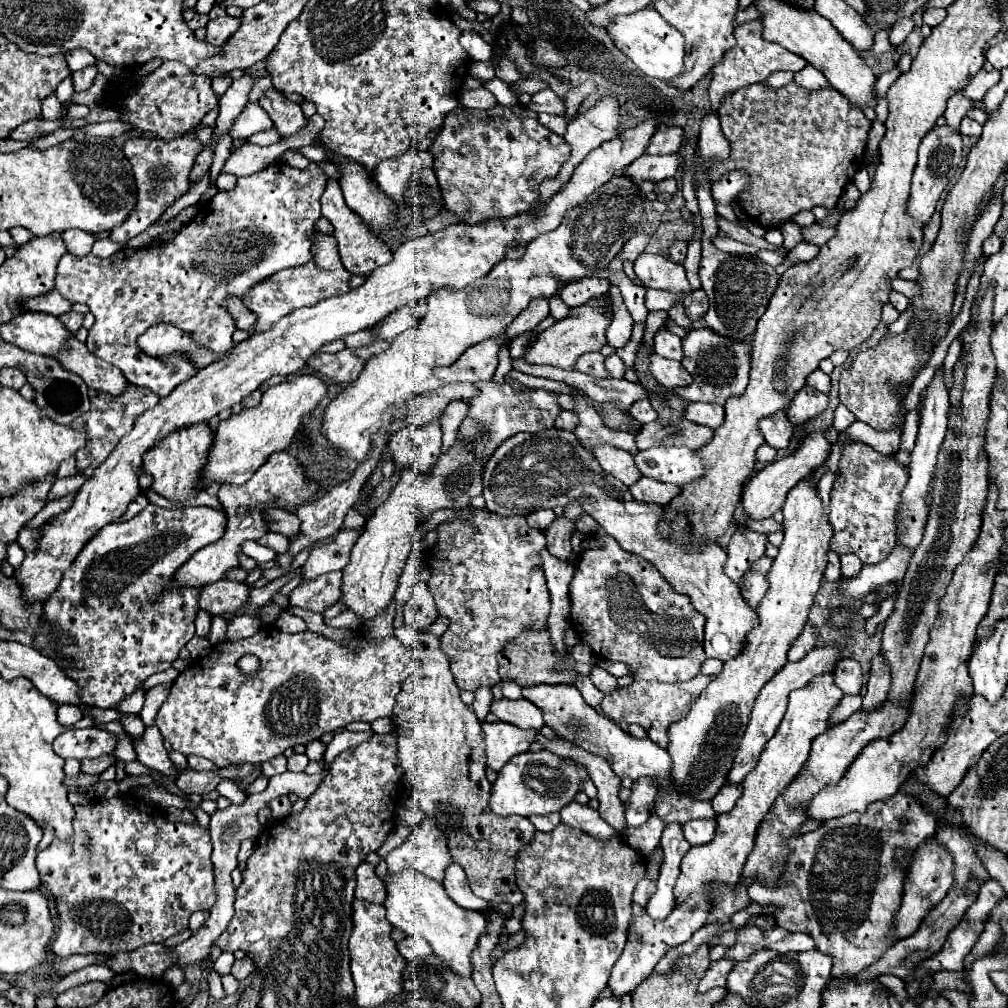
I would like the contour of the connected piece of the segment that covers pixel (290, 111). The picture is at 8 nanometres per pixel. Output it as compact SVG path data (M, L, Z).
M276 88L268 90L260 100L262 108L270 114L274 128L280 132L280 136L294 136L300 130L304 130L308 126L308 118L304 116L302 108L294 102L290 102L282 92L278 92Z

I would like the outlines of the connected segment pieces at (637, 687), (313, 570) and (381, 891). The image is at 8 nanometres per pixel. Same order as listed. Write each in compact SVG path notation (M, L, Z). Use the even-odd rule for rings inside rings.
M698 674L696 678L688 682L676 682L676 684L666 684L666 682L644 682L644 680L634 680L626 688L616 688L606 694L606 698L600 702L602 712L614 720L620 726L630 726L638 724L648 732L648 738L656 742L658 746L666 748L668 746L668 726L688 714L692 702L700 696L700 692L712 682L712 676L702 676Z
M340 528L340 532L334 536L334 540L330 544L314 548L310 552L310 558L308 558L306 566L304 566L302 582L312 580L312 578L322 576L322 574L332 572L332 570L342 570L344 564L348 564L350 550L352 550L358 536L360 536L358 530Z
M362 862L356 870L356 898L364 902L374 902L374 904L384 904L386 900L386 886L384 882L374 874L374 868L368 862Z

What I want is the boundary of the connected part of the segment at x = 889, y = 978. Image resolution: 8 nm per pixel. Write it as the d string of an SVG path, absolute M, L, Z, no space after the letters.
M881 975L878 980L896 996L900 1004L908 997L906 994L906 983L900 978L893 975Z

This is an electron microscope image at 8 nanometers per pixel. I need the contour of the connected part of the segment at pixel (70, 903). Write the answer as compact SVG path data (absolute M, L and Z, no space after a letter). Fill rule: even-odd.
M114 796L114 798L96 798L90 806L74 806L74 836L66 842L54 840L46 850L38 852L36 856L36 868L40 872L40 878L48 884L52 894L56 896L56 910L60 916L58 934L52 942L52 952L60 958L72 956L72 954L92 954L92 952L104 952L104 954L118 954L118 952L132 952L138 946L152 944L152 942L164 942L168 936L182 932L188 928L188 918L196 910L210 910L216 902L214 892L214 866L212 866L212 842L206 828L198 824L182 824L182 822L168 822L154 806L148 806L146 802L140 802L132 796Z

